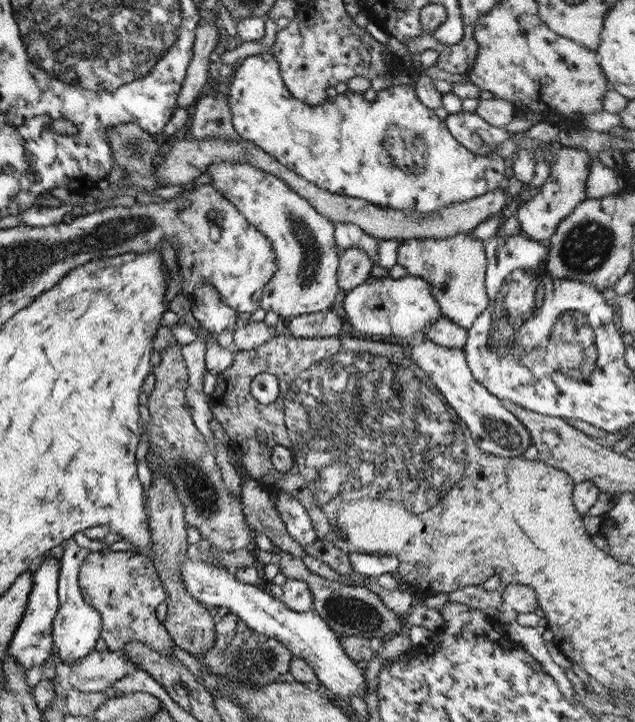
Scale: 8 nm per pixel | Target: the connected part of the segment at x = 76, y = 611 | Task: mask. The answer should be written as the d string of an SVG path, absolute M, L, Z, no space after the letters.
M71 538L65 541L60 556L58 572L57 594L58 609L52 622L52 643L58 652L62 664L69 666L73 661L87 656L94 650L95 640L99 638L101 617L99 612L89 606L81 596L77 588L77 574L79 567L83 564L84 556L91 552L85 548L79 548Z

